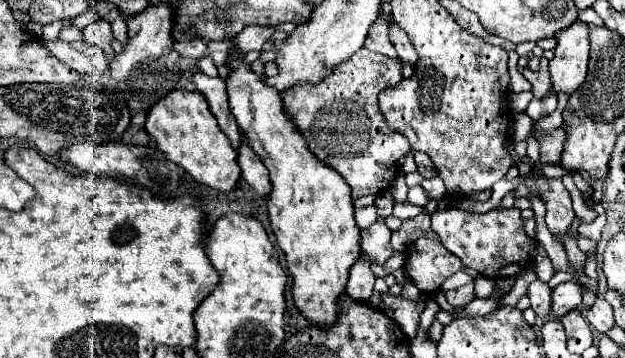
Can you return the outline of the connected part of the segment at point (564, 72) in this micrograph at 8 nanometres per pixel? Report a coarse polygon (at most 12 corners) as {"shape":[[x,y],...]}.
{"shape":[[588,26],[556,32],[552,94],[586,80]]}

